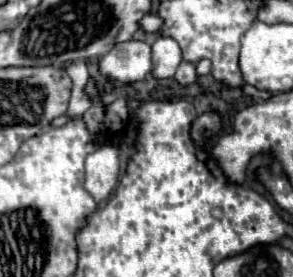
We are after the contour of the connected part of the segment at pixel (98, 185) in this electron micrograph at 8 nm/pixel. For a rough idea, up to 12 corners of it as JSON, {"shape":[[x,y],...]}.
{"shape":[[102,144],[86,158],[84,188],[102,204],[118,182],[120,148]]}

